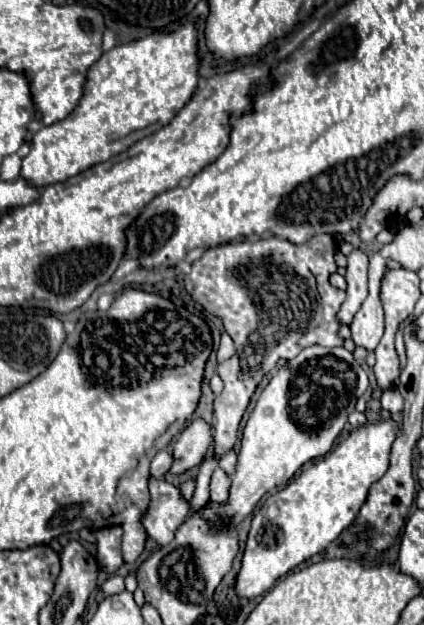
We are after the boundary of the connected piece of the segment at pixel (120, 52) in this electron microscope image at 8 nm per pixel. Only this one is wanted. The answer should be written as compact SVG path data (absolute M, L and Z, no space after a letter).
M191 19L185 25L181 25L173 33L153 33L145 39L139 39L135 43L127 43L121 47L113 47L111 51L103 53L99 61L95 61L85 79L85 89L83 95L73 109L73 115L69 113L65 119L39 129L33 133L31 143L29 143L29 153L21 159L21 177L31 185L31 187L45 187L53 185L59 181L65 181L101 161L107 161L107 149L111 147L113 141L127 137L129 133L153 125L167 125L181 109L183 105L191 99L195 87L197 87L197 67L199 67L199 57L197 57L197 23Z

